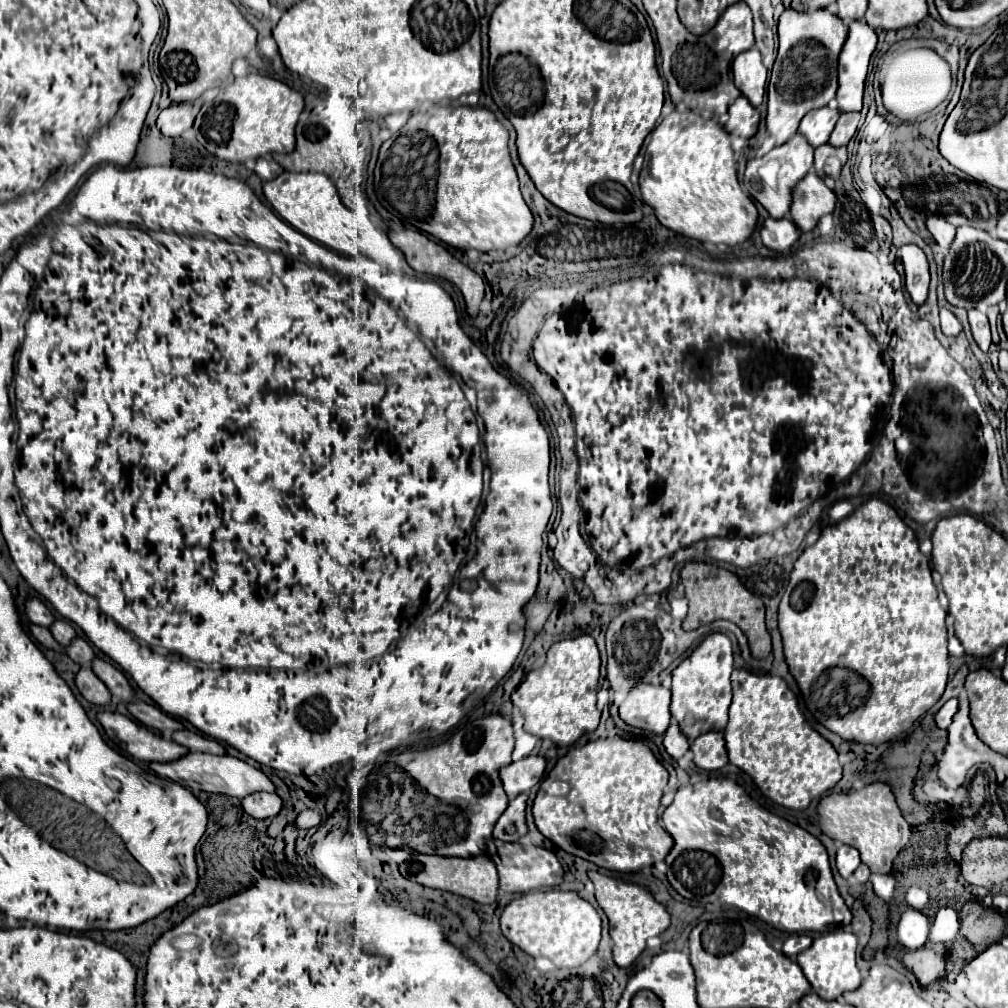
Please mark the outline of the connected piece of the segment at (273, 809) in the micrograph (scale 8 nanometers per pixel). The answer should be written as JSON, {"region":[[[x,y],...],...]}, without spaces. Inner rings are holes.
{"region":[[[253,793],[241,799],[241,807],[255,819],[269,819],[281,811],[281,799],[275,793]]]}

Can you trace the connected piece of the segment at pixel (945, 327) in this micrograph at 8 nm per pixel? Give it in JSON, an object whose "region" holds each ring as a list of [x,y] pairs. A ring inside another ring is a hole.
{"region":[[[941,309],[941,331],[947,337],[955,337],[961,333],[961,323],[949,309]]]}

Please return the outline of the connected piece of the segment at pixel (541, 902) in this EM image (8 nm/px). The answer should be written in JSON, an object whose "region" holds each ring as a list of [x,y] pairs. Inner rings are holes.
{"region":[[[539,891],[527,893],[519,899],[513,899],[501,913],[501,933],[517,945],[521,951],[529,953],[531,957],[547,957],[553,961],[555,967],[579,967],[583,965],[595,951],[601,939],[601,919],[591,903],[581,899],[577,893],[571,891]]]}

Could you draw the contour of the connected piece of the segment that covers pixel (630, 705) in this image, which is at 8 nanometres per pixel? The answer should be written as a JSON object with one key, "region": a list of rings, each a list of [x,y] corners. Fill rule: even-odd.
{"region":[[[641,683],[619,705],[619,717],[627,725],[653,733],[665,733],[671,719],[669,701],[671,691],[663,685]]]}

